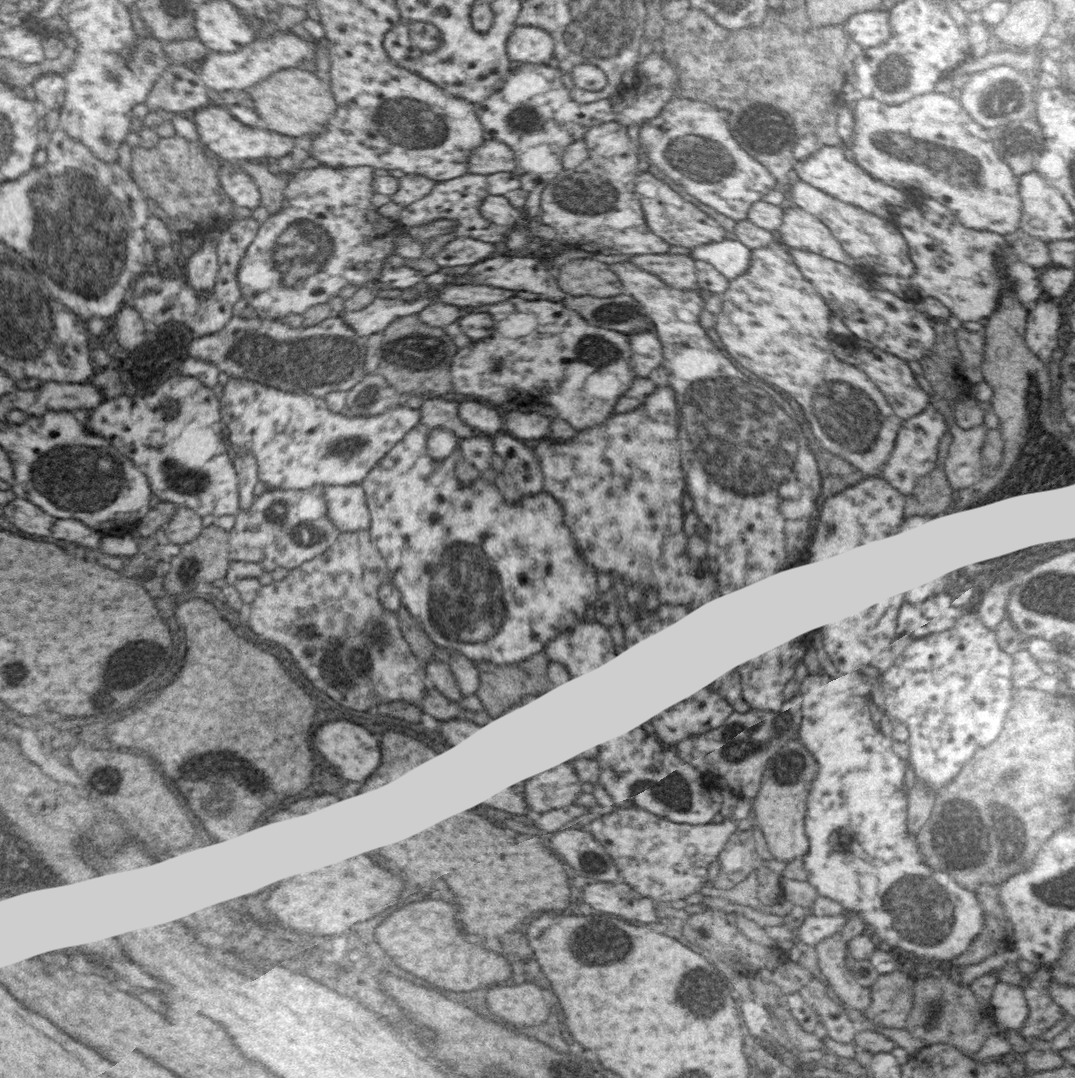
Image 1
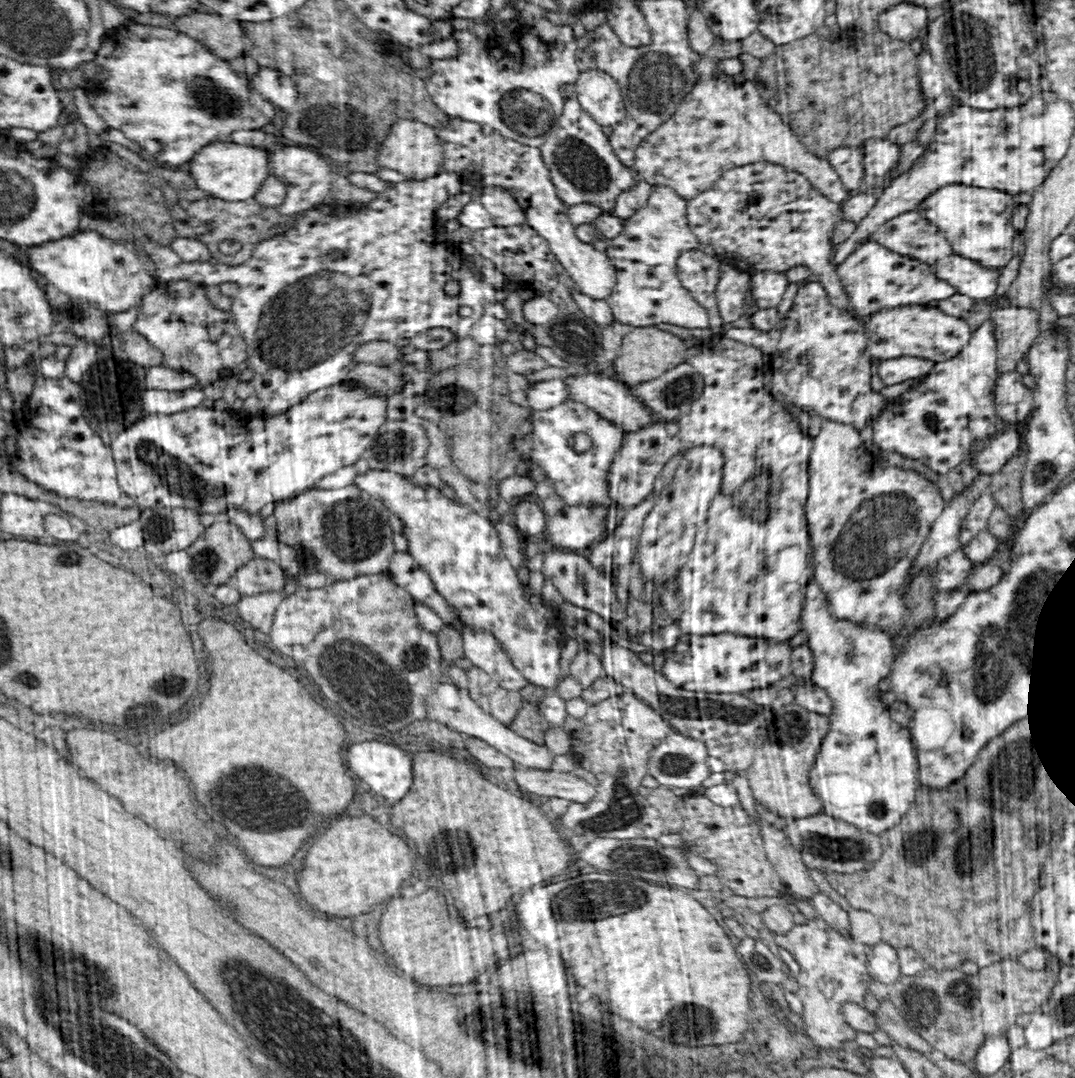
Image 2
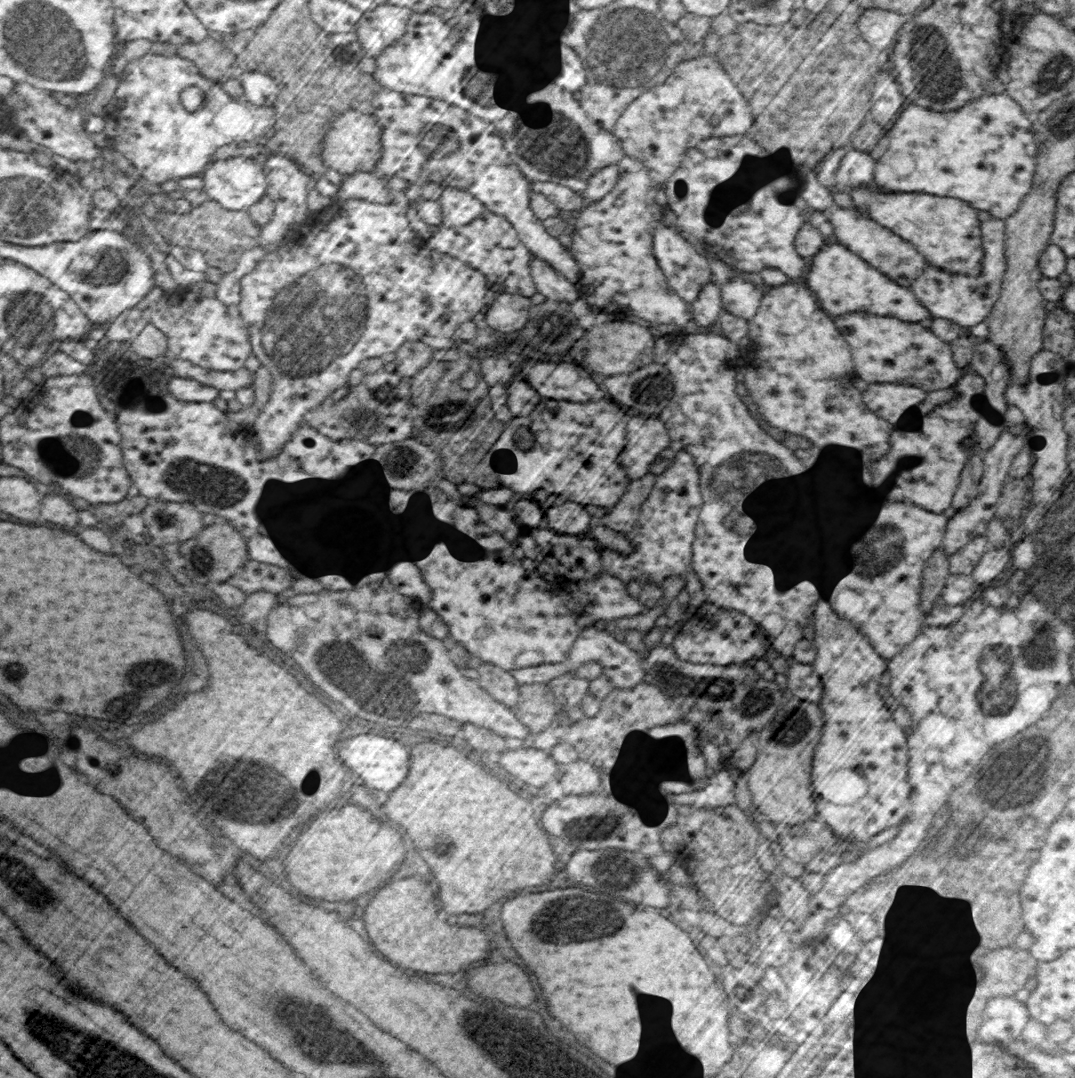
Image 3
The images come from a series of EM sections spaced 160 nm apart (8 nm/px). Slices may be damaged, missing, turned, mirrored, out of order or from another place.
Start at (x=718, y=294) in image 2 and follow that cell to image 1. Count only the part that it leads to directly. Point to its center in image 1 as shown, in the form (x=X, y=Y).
(x=676, y=270)

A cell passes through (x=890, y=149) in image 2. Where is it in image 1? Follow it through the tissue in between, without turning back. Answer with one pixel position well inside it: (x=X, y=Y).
(x=833, y=174)

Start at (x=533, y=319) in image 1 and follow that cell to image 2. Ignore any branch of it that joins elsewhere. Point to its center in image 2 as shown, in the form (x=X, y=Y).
(x=580, y=477)

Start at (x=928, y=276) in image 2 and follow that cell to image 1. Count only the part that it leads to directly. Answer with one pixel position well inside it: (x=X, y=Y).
(x=806, y=233)

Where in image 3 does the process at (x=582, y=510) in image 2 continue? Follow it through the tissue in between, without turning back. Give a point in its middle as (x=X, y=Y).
(x=570, y=519)

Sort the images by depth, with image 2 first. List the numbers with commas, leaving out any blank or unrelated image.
2, 3, 1

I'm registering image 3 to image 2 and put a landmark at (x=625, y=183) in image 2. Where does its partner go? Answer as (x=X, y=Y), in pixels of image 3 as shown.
(x=600, y=158)

